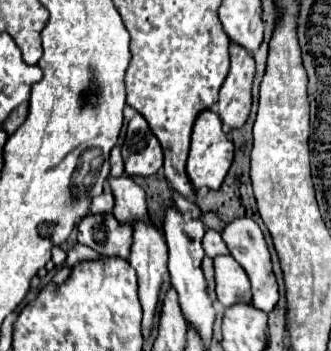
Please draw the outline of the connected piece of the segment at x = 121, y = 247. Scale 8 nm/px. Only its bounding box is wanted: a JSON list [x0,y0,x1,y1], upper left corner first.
[77,214,133,256]

